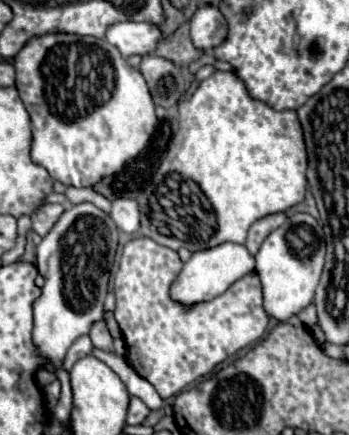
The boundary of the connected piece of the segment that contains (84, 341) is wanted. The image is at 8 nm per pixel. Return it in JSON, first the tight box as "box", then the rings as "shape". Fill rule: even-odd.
{"box":[62,335,94,373],"shape":[[[88,335],[78,337],[78,341],[74,341],[74,345],[68,349],[68,353],[66,353],[64,361],[62,361],[62,369],[70,373],[72,365],[74,365],[78,359],[82,359],[82,357],[90,355],[90,351],[92,351],[92,349],[94,349],[94,345],[92,345],[92,341],[90,341],[90,337],[88,337]]]}

